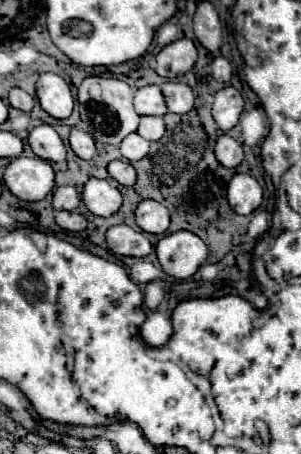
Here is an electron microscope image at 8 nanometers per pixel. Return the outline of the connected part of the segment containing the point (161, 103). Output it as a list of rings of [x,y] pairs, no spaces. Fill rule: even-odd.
[[[157,85],[141,87],[135,93],[135,109],[139,115],[165,115],[167,105],[163,99],[163,93]]]

